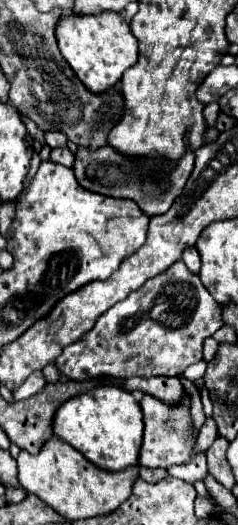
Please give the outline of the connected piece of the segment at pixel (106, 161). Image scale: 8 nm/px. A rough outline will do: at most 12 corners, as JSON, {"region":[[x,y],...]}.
{"region":[[110,146],[78,148],[74,174],[84,190],[130,198],[148,214],[166,212],[184,188],[188,152],[160,192],[154,164]]}

